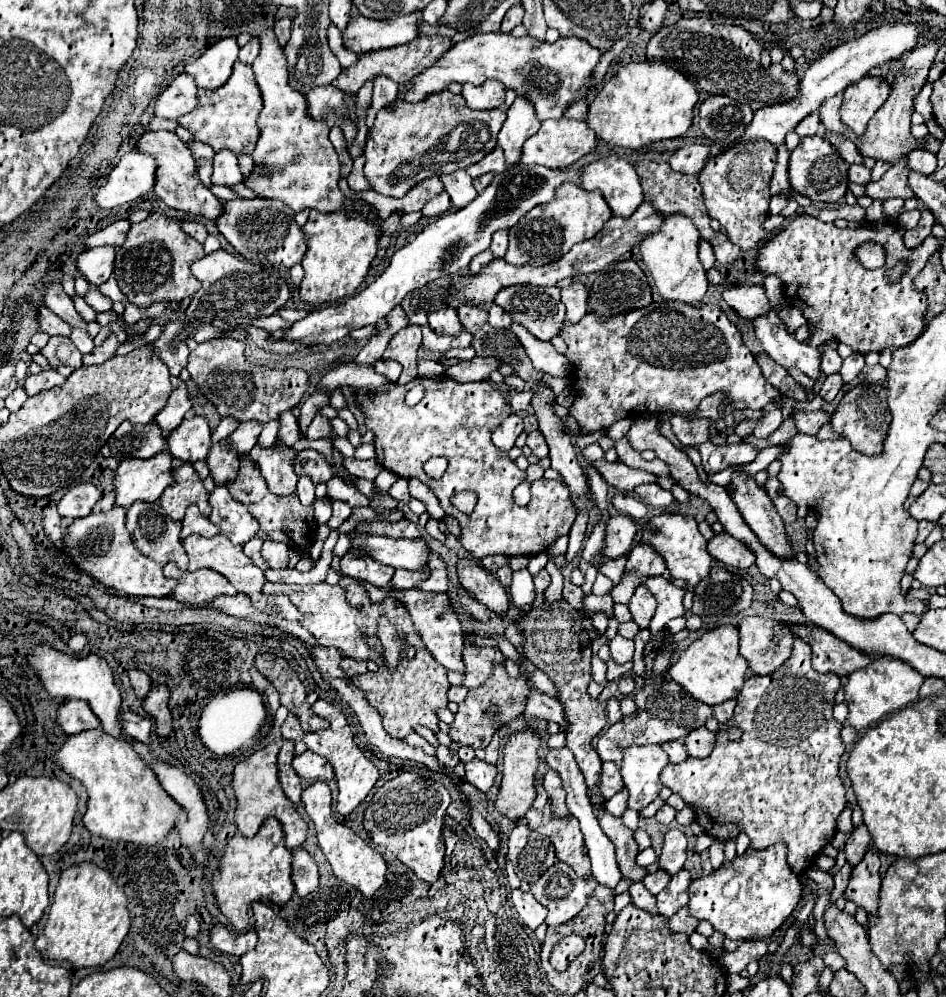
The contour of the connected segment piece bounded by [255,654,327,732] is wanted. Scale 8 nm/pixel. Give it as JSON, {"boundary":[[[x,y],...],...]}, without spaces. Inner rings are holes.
{"boundary":[[[257,654],[255,656],[255,668],[271,680],[271,684],[277,688],[281,694],[281,704],[289,708],[295,716],[301,720],[301,728],[305,732],[315,732],[315,730],[325,730],[327,720],[319,718],[313,710],[311,704],[307,704],[307,692],[297,676],[297,672],[289,666],[289,662],[277,654]]]}

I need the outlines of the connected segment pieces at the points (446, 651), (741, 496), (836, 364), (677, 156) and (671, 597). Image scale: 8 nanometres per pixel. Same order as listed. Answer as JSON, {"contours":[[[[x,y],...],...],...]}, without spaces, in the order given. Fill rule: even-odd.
{"contours":[[[[411,588],[411,590],[405,590],[403,594],[401,592],[399,594],[389,592],[389,596],[403,600],[409,614],[413,616],[417,632],[421,634],[427,650],[435,656],[435,660],[439,664],[443,664],[447,670],[455,670],[455,672],[463,674],[463,670],[465,670],[465,662],[463,662],[463,654],[461,654],[463,648],[465,648],[463,630],[455,628],[457,618],[453,614],[449,614],[449,606],[451,606],[449,594],[437,594],[437,592],[425,592],[425,590],[419,590],[419,588]]],[[[737,474],[729,486],[735,490],[733,502],[759,542],[777,558],[795,558],[793,542],[767,492],[747,474]]],[[[827,348],[821,354],[821,368],[825,370],[825,374],[838,373],[841,369],[843,359],[838,355],[836,350]]],[[[693,144],[693,146],[683,146],[681,150],[677,150],[669,164],[675,172],[681,172],[681,174],[699,174],[707,156],[709,156],[709,146],[705,144]]],[[[659,576],[659,578],[647,578],[647,582],[643,582],[643,586],[649,588],[653,592],[653,596],[657,598],[657,602],[659,602],[657,612],[651,618],[651,626],[649,626],[651,640],[645,644],[645,650],[643,650],[643,654],[647,656],[647,654],[653,652],[655,638],[665,628],[665,624],[671,618],[677,618],[677,616],[683,616],[685,614],[683,596],[687,594],[687,590],[685,588],[679,588],[675,584],[669,584],[663,576]]]]}

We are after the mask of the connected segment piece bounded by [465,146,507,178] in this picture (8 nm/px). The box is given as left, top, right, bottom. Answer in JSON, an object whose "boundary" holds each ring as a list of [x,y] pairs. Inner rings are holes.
{"boundary":[[[499,146],[487,154],[487,158],[479,160],[475,166],[469,166],[465,172],[471,176],[471,178],[477,178],[481,174],[487,174],[487,172],[493,172],[493,174],[501,174],[505,172],[507,166],[505,166],[505,160],[503,160],[503,150],[499,150]]]}

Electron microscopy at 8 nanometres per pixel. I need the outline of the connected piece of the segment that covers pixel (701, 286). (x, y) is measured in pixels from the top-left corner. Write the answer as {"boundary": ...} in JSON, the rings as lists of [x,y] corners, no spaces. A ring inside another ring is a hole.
{"boundary":[[[673,214],[673,216],[665,216],[665,224],[661,226],[659,232],[649,234],[647,238],[641,240],[639,250],[641,250],[641,258],[647,264],[655,286],[659,290],[659,294],[665,300],[673,300],[673,302],[683,302],[683,304],[691,304],[691,306],[699,306],[707,288],[709,288],[709,280],[705,274],[705,268],[701,266],[699,260],[699,232],[693,226],[693,222],[681,214]]]}

